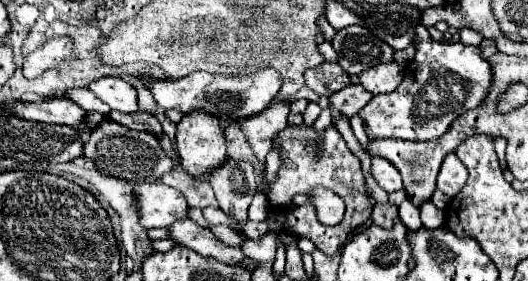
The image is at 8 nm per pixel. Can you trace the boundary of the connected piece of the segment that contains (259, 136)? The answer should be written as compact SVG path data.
M283 103L283 105L271 105L269 109L265 109L263 113L243 119L241 121L241 131L245 133L247 141L251 141L253 153L259 159L261 165L261 173L263 173L263 181L259 181L259 193L263 193L263 185L265 185L265 157L271 151L271 143L273 137L287 127L287 117L291 113L291 103Z

